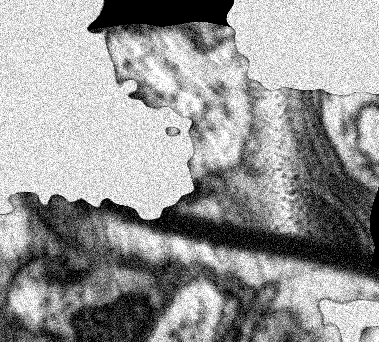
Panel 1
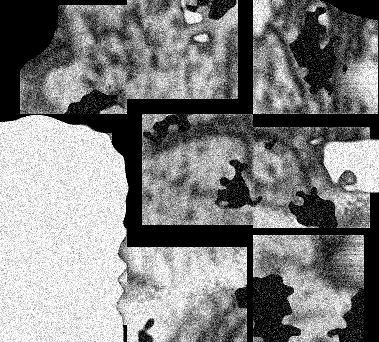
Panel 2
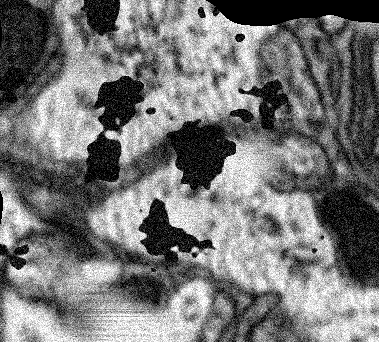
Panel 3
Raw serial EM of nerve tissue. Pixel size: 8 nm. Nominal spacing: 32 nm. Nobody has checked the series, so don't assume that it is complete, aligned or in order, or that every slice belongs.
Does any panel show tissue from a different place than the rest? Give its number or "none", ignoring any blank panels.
none

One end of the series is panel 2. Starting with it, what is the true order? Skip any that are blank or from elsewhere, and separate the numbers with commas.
2, 3, 1

